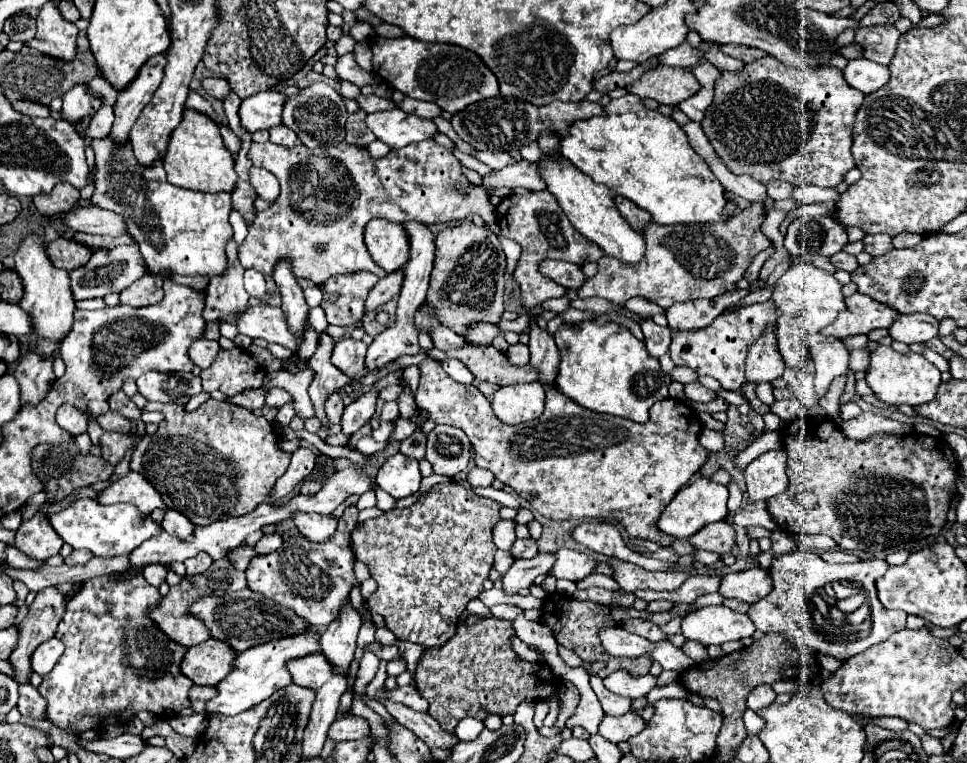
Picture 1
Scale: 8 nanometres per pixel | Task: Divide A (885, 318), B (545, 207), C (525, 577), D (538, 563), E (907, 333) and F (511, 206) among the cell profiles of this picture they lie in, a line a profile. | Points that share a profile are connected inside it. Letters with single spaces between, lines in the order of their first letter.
A
B F
C D
E

